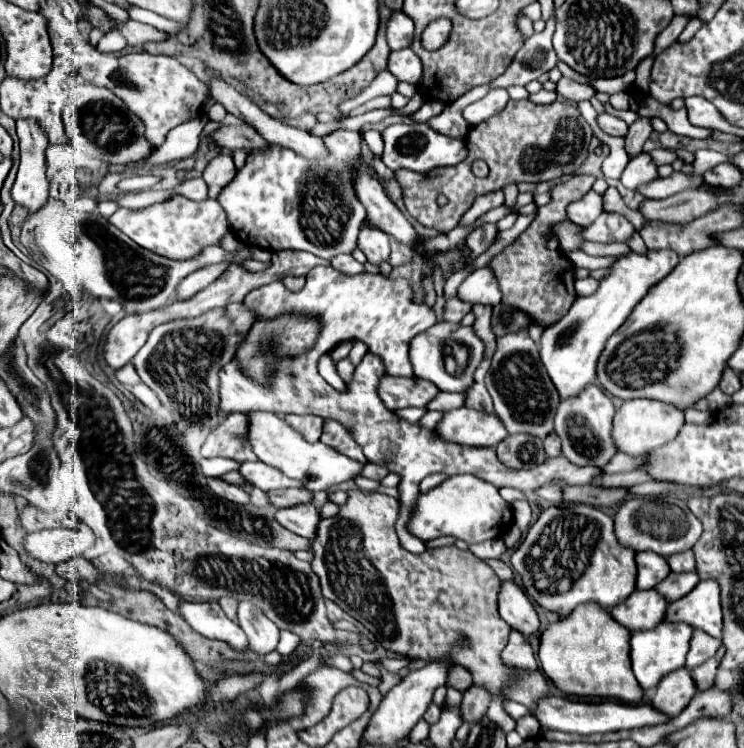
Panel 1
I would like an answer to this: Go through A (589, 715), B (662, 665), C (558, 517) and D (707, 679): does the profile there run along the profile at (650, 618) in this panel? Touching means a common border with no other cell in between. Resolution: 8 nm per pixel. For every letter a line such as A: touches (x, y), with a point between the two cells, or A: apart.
A: apart
B: touches (650, 628)
C: touches (622, 600)
D: apart

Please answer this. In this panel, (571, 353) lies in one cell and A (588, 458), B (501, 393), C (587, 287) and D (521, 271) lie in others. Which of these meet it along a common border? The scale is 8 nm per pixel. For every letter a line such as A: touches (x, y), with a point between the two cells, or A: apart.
A: touches (580, 392)
B: touches (548, 372)
C: touches (591, 293)
D: touches (563, 315)

